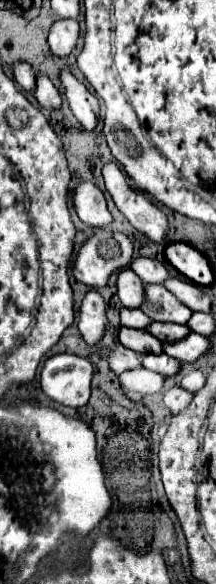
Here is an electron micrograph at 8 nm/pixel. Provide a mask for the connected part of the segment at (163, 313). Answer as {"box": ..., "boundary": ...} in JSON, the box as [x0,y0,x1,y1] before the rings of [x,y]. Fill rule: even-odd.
{"box":[140,284,192,324],"boundary":[[[144,284],[144,302],[140,310],[148,314],[150,320],[174,324],[186,324],[192,316],[192,310],[180,304],[162,284]]]}

